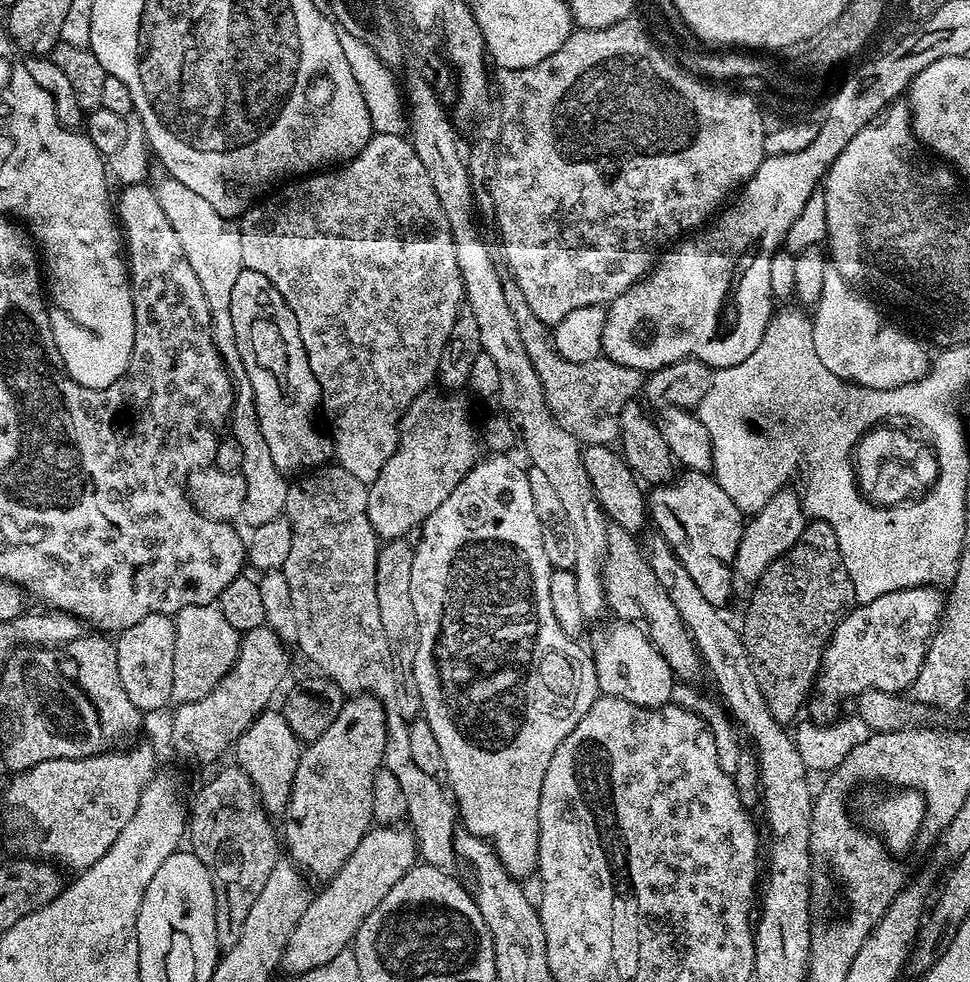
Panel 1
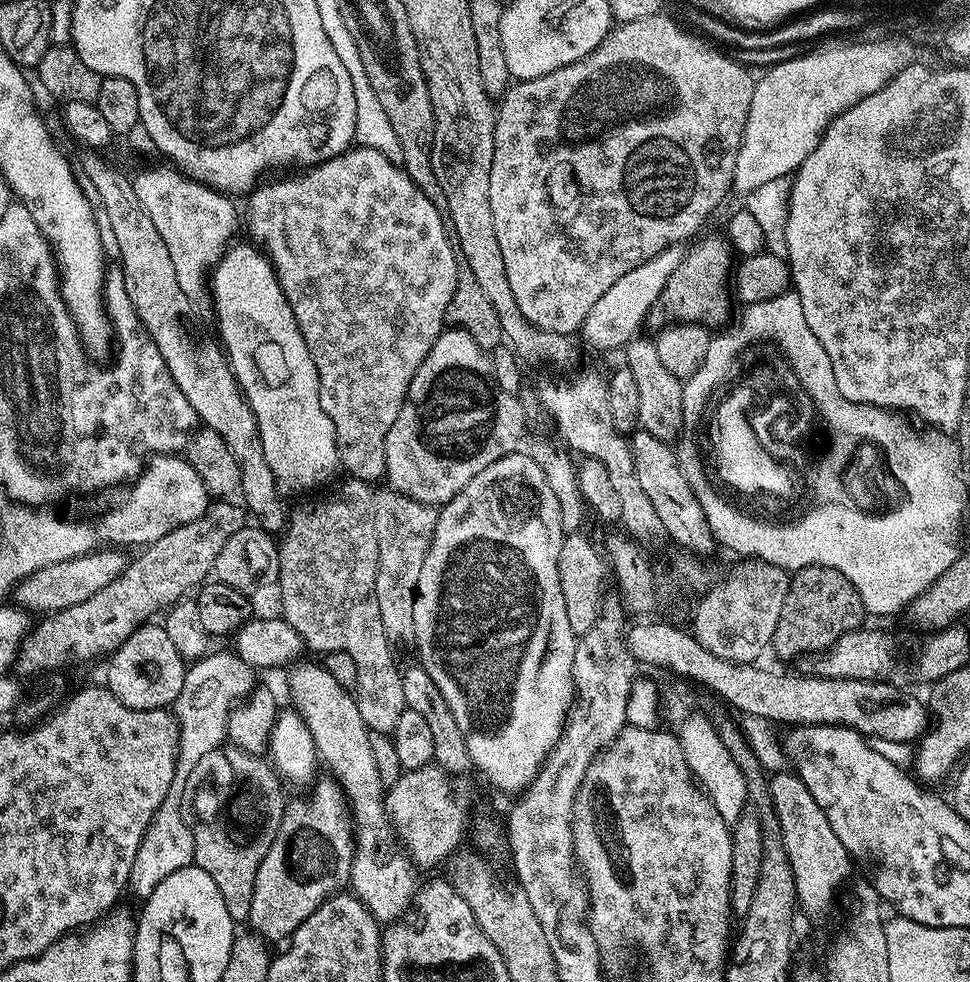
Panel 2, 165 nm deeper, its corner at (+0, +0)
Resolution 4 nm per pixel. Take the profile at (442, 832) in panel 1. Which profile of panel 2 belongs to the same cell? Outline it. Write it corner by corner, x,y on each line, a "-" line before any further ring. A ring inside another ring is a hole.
342,480
328,490
333,492
325,491
301,499
304,501
293,512
291,509
287,513
282,533
284,541
281,539
278,544
282,619
298,630
311,651
313,648
319,654
341,652
354,658
358,714
369,732
391,734
405,707
401,669
396,668
396,660
392,657
394,648
384,633
382,614
378,614
378,530
374,526
374,488
366,480

